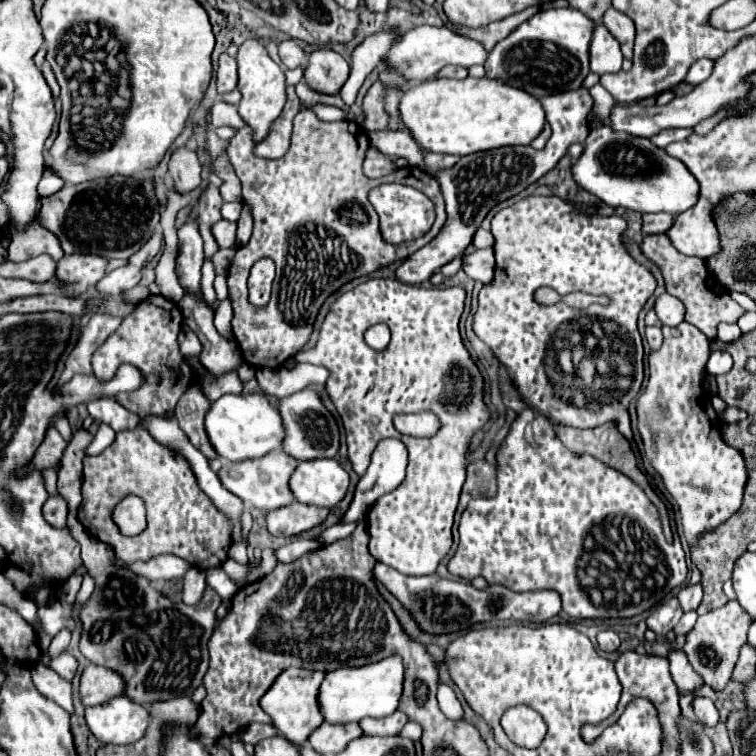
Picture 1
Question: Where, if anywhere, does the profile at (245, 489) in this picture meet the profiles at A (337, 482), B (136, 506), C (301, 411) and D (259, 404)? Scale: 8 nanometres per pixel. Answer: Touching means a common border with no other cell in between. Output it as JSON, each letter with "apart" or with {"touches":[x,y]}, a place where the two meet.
{"A":{"touches":[288,482]},"B":"apart","C":{"touches":[289,454]},"D":{"touches":[252,457]}}

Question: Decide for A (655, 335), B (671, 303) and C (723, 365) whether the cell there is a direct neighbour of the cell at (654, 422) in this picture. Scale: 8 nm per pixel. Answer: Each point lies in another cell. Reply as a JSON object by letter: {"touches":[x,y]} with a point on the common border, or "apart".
{"A":{"touches":[662,340]},"B":{"touches":[674,325]},"C":{"touches":[707,362]}}

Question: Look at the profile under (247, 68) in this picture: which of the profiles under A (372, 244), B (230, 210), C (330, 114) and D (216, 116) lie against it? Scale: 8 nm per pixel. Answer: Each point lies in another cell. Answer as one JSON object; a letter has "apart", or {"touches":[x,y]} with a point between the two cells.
{"A":{"touches":[250,134]},"B":"apart","C":"apart","D":{"touches":[239,116]}}

